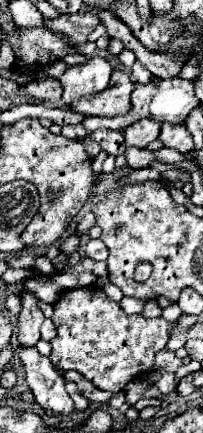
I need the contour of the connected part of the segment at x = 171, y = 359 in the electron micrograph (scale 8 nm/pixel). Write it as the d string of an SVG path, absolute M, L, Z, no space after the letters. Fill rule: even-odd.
M162 350L155 356L155 367L176 373L183 362L172 351Z

